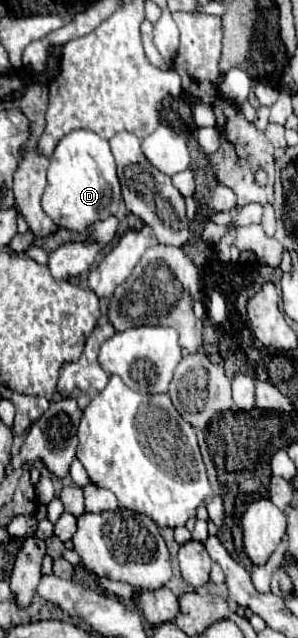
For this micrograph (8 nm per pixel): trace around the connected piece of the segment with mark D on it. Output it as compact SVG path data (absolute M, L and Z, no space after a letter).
M77 129L67 133L51 155L47 185L41 197L43 211L57 227L83 233L95 221L115 215L121 203L121 187L115 173L115 161L109 143L93 131Z

